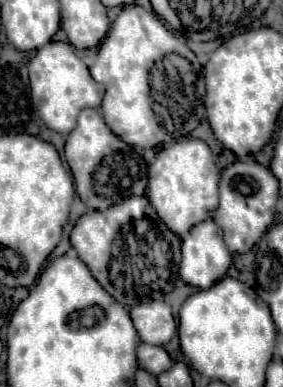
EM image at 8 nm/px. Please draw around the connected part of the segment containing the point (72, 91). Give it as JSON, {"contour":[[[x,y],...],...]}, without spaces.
{"contour":[[[49,42],[37,50],[37,54],[29,62],[29,86],[31,86],[31,100],[39,116],[43,118],[45,126],[69,134],[77,124],[77,114],[81,108],[99,108],[105,86],[97,84],[83,60],[75,54],[75,48],[67,42]]]}

